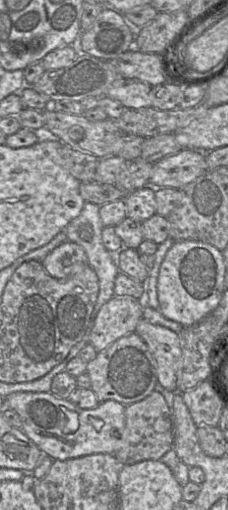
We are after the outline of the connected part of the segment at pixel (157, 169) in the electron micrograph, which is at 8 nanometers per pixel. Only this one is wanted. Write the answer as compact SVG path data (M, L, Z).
M181 149L153 164L149 185L180 189L206 171L205 152Z

